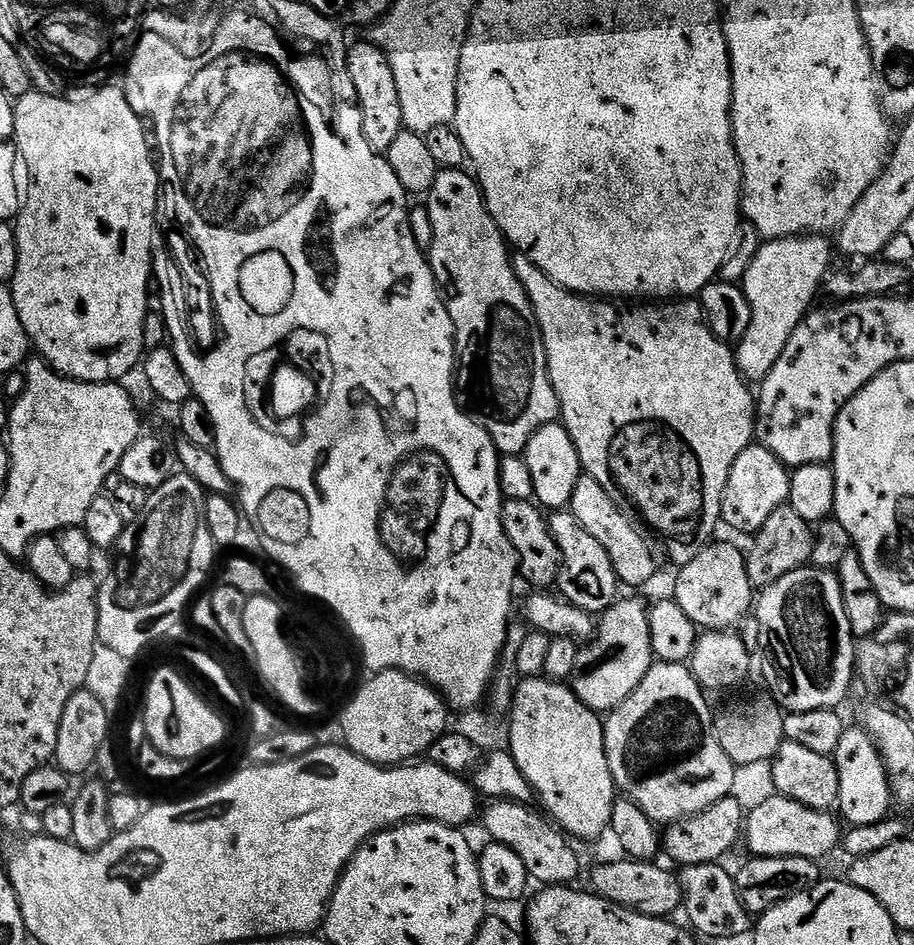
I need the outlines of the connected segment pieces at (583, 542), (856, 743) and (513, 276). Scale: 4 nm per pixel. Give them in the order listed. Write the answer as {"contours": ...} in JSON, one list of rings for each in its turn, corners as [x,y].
{"contours":[[[[556,510],[547,517],[548,530],[560,551],[560,578],[558,592],[575,608],[589,614],[603,614],[618,599],[616,571],[610,562],[610,554],[593,536],[586,534],[572,517],[571,511]]],[[[859,726],[845,727],[842,739],[834,753],[838,770],[838,812],[851,827],[870,826],[889,819],[888,807],[893,807],[894,797],[888,781],[884,759],[876,749],[876,742]]],[[[458,168],[441,170],[434,178],[434,186],[426,194],[426,207],[430,214],[430,226],[434,226],[434,242],[430,249],[432,273],[444,303],[448,305],[456,331],[456,401],[475,424],[492,435],[501,457],[521,455],[538,429],[557,423],[560,403],[548,377],[544,339],[540,337],[532,303],[522,282],[518,282],[518,274],[512,265],[510,245],[488,213],[475,175],[467,171]]]]}

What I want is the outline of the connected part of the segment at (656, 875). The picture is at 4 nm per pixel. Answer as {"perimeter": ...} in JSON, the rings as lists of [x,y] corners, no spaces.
{"perimeter":[[[619,858],[609,864],[600,864],[592,872],[591,891],[597,896],[603,896],[605,900],[616,904],[620,908],[629,908],[638,914],[671,917],[671,912],[681,911],[684,895],[680,889],[680,878],[675,871],[667,872],[659,868],[659,863],[647,860],[634,860],[631,858]]]}

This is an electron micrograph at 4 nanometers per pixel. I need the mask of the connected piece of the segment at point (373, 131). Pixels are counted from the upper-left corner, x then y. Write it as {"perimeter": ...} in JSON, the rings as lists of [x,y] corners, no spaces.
{"perimeter":[[[365,42],[365,44],[352,44],[348,50],[348,73],[350,82],[354,82],[356,97],[360,103],[362,114],[362,130],[364,131],[364,143],[370,146],[370,150],[387,154],[394,138],[398,138],[400,132],[405,131],[402,122],[402,102],[398,102],[398,82],[394,82],[394,70],[390,70],[390,62],[386,62],[386,54],[377,44]]]}

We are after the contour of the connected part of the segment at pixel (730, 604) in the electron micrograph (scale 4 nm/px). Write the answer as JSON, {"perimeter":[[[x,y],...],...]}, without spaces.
{"perimeter":[[[716,543],[705,544],[693,560],[679,569],[674,599],[697,629],[726,632],[735,629],[735,624],[742,623],[744,615],[753,611],[754,589],[745,553],[739,552],[732,544]]]}

